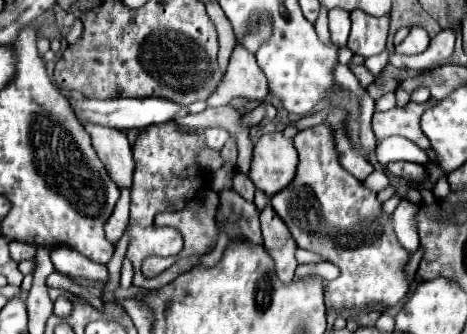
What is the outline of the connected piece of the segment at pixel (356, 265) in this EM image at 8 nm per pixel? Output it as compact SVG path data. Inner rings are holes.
M325 124L297 132L293 144L299 154L297 176L289 188L271 198L271 206L287 224L299 248L321 254L325 262L341 270L339 278L325 286L333 310L355 314L369 312L373 304L395 306L409 292L409 282L401 270L409 252L399 246L391 218L383 214L377 194L341 168Z

